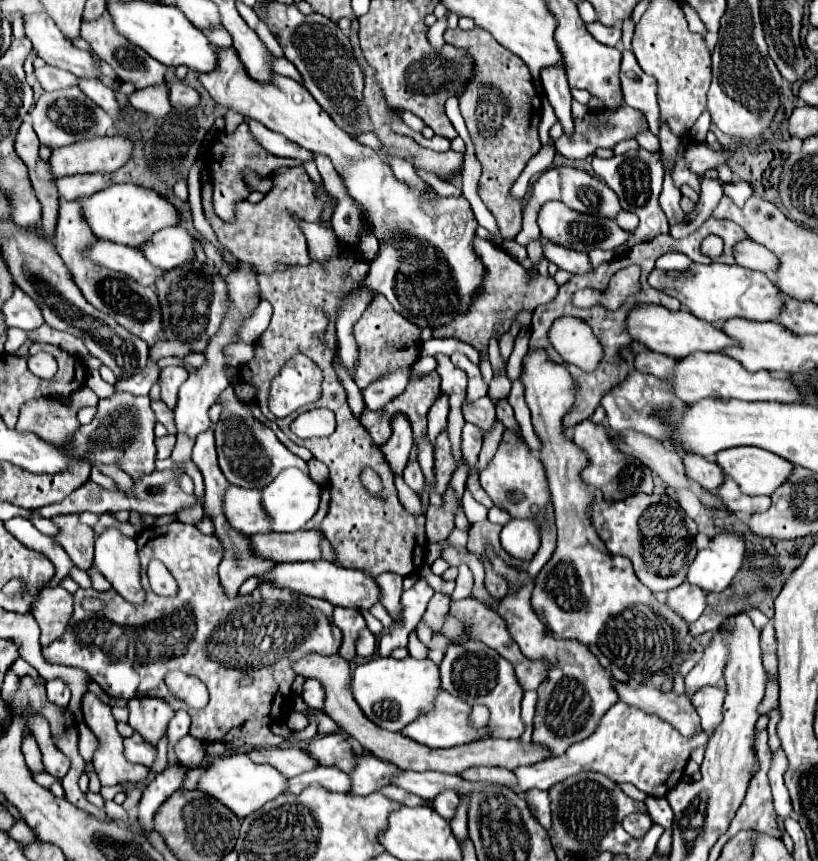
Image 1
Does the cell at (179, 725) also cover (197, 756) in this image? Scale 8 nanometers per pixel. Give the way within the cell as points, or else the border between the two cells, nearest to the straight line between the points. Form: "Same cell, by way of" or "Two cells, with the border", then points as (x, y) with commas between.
Two cells, with the border (177, 763), (178, 757), (175, 755), (173, 749), (174, 744), (178, 742), (179, 739), (182, 739), (185, 735), (189, 734)

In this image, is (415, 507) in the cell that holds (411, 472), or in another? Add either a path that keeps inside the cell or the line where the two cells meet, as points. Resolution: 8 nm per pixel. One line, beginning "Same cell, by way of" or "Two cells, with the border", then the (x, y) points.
Two cells, with the border (402, 474), (402, 478), (404, 479), (404, 482), (407, 483), (407, 485), (410, 487), (410, 490), (412, 490), (414, 494), (420, 494)

